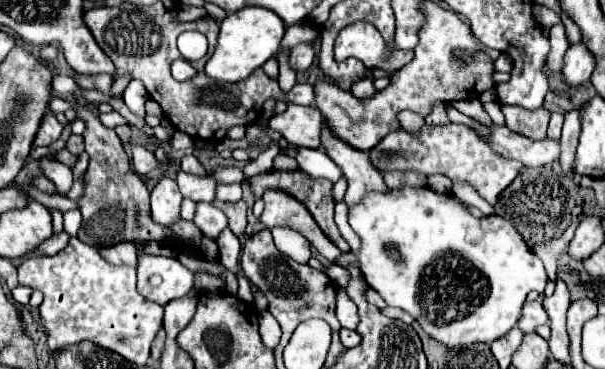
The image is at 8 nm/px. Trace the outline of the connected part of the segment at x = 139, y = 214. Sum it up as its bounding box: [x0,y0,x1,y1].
[65,96,173,248]

